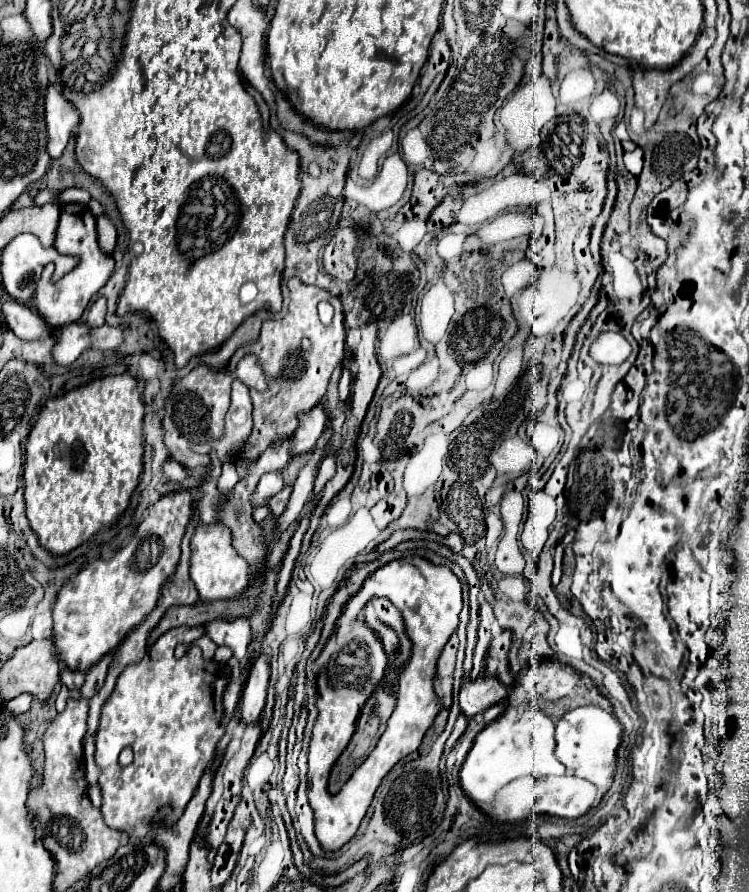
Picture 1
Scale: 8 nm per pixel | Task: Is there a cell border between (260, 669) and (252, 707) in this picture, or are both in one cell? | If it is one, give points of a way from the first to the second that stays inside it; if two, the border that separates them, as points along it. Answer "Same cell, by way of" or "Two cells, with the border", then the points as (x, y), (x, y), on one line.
Same cell, by way of (258, 688)

